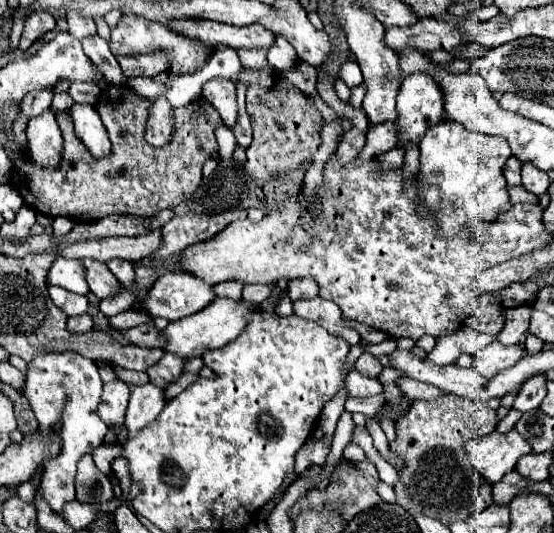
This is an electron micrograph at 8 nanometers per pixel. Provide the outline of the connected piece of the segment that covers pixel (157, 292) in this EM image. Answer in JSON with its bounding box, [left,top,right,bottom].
[140,272,214,322]

